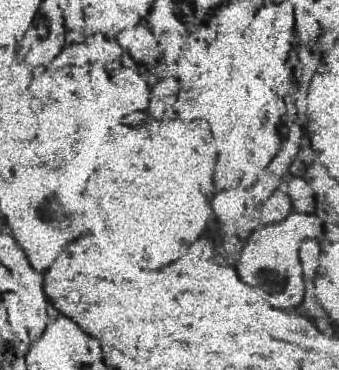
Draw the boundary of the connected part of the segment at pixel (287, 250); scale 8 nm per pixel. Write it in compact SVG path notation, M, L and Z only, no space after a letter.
M292 211L284 221L276 225L262 225L256 229L236 263L240 279L254 287L254 291L272 307L294 309L304 301L304 269L298 257L300 243L306 237L318 237L322 233L322 223L312 213Z

